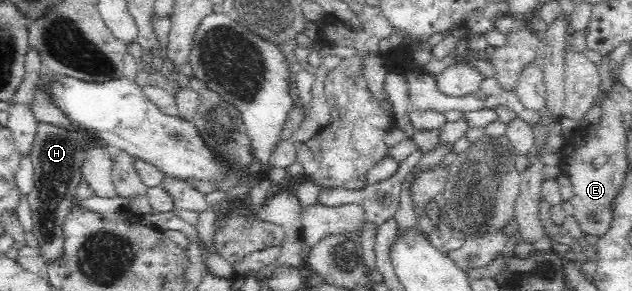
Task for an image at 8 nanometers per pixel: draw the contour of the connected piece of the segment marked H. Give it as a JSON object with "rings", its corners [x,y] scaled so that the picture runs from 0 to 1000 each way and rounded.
{"rings":[[[60,419],[55,491],[46,540],[54,581],[54,646],[44,670],[44,698],[52,753],[49,794],[59,818],[59,859],[73,911],[100,897],[106,825],[100,770],[119,715],[120,646],[128,625],[128,564],[134,553],[139,519],[149,512],[171,515],[172,553],[177,574],[184,570],[185,519],[163,495],[149,457],[122,436],[104,440]]]}

